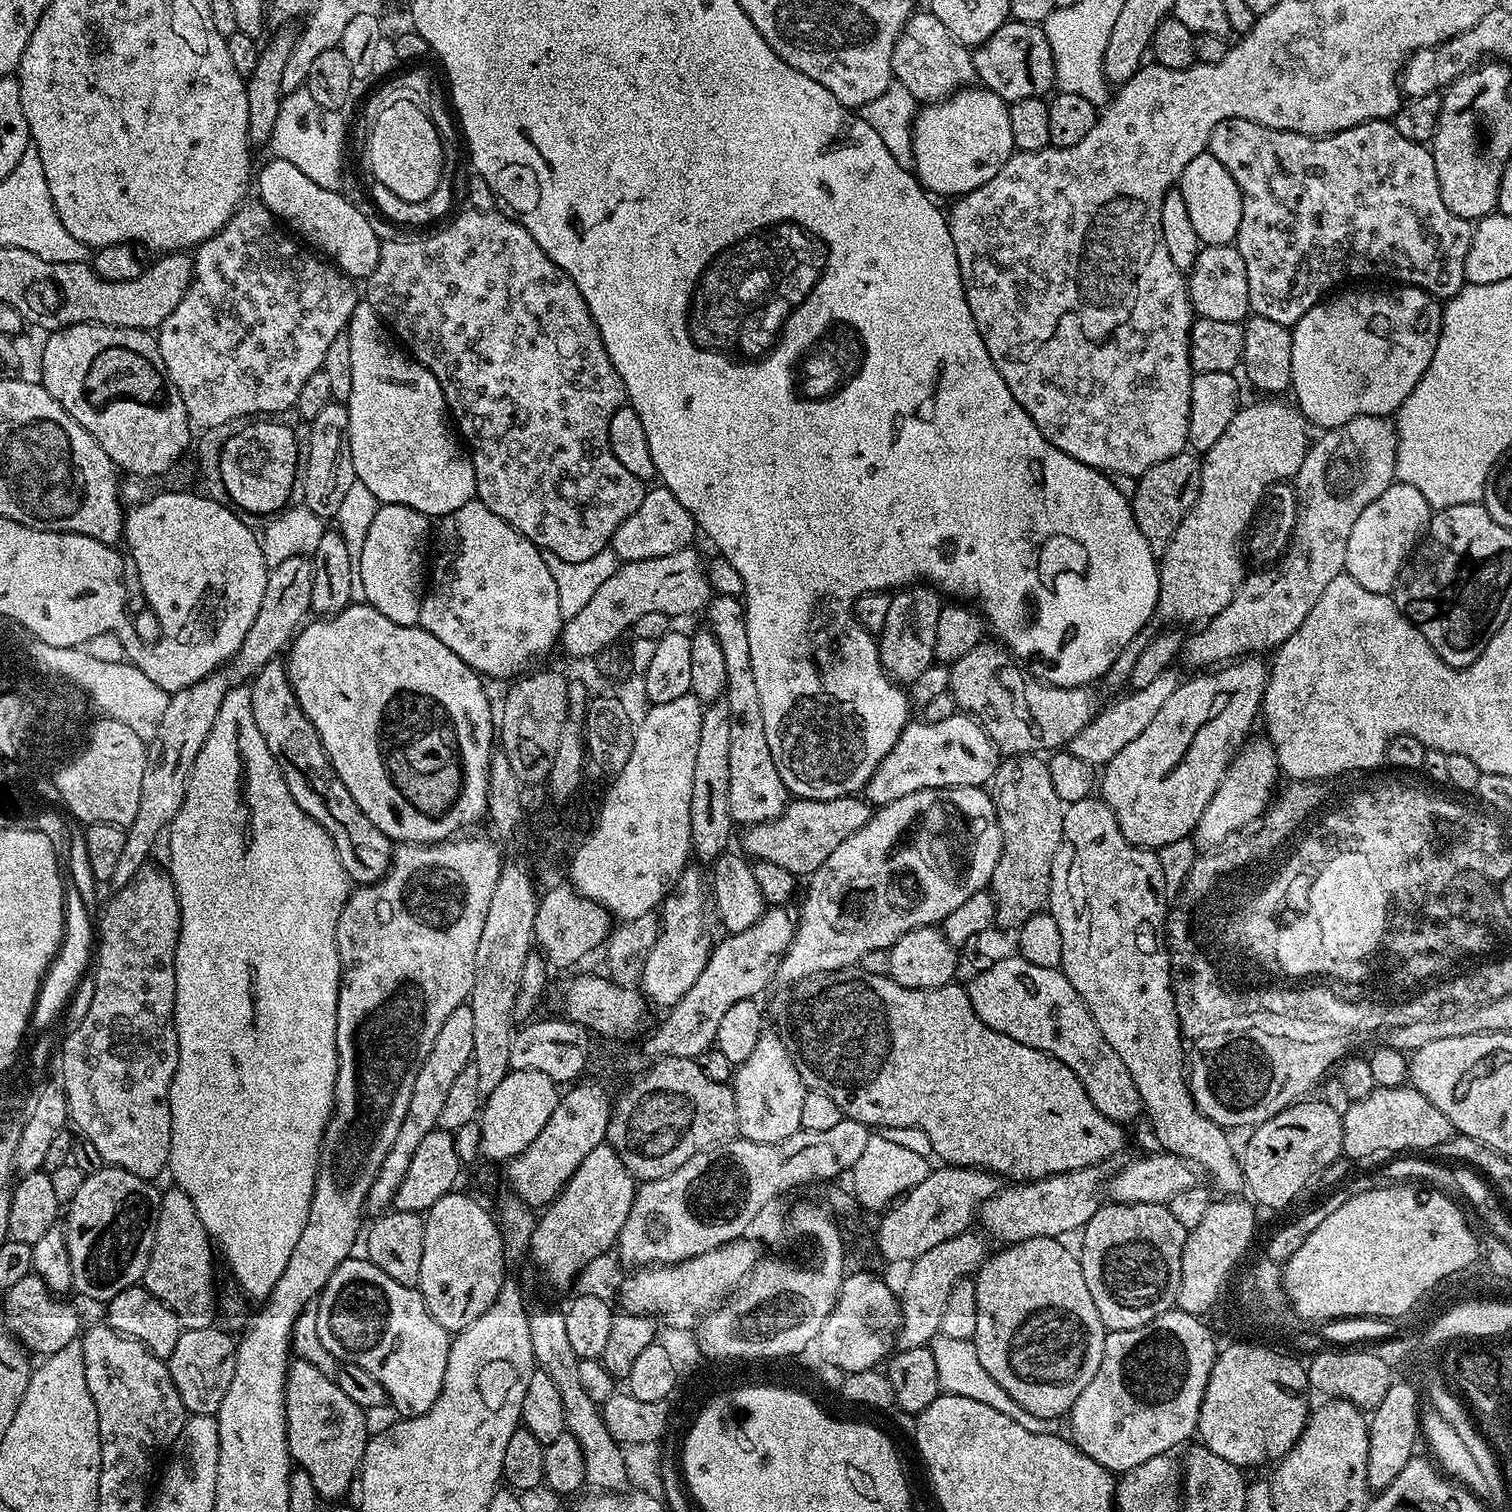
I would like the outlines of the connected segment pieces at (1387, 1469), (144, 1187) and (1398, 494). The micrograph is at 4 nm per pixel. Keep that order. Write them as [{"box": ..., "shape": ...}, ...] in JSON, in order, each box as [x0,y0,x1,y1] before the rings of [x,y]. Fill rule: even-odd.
[{"box":[1367,1381,1420,1492],"shape":[[[1393,1381],[1386,1398],[1373,1409],[1369,1419],[1367,1482],[1369,1489],[1376,1492],[1388,1486],[1416,1452],[1420,1436],[1418,1393],[1413,1383],[1406,1382]]]},{"box":[62,1166,158,1302],"shape":[[[105,1166],[87,1173],[78,1194],[67,1201],[62,1227],[66,1254],[70,1256],[72,1288],[86,1299],[107,1302],[114,1294],[122,1294],[122,1290],[135,1288],[143,1281],[156,1229],[158,1192],[152,1187],[130,1170]]]},{"box":[1344,482,1433,593],"shape":[[[1394,482],[1358,514],[1354,530],[1350,530],[1350,542],[1346,542],[1344,572],[1354,578],[1358,586],[1366,586],[1366,590],[1391,593],[1400,577],[1400,569],[1427,533],[1433,515],[1433,508],[1422,498],[1422,490]]]}]

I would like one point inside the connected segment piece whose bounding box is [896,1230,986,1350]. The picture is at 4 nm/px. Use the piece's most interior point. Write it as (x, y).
(930, 1277)

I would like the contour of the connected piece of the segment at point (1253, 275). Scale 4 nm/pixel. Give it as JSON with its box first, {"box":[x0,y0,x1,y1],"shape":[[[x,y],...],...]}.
{"box":[1206,118,1473,326],"shape":[[[1230,118],[1214,126],[1206,151],[1214,158],[1218,158],[1218,162],[1222,162],[1226,170],[1230,170],[1230,178],[1234,178],[1240,191],[1242,222],[1238,226],[1234,246],[1238,254],[1242,254],[1242,262],[1246,262],[1246,282],[1250,282],[1250,309],[1255,315],[1270,318],[1270,322],[1295,326],[1302,318],[1302,314],[1306,314],[1314,305],[1325,299],[1326,294],[1340,286],[1335,284],[1340,284],[1351,276],[1385,276],[1388,279],[1385,281],[1395,282],[1400,286],[1420,288],[1444,302],[1451,300],[1464,289],[1466,254],[1470,252],[1473,221],[1458,218],[1458,214],[1446,210],[1446,202],[1442,202],[1442,190],[1438,186],[1438,174],[1434,170],[1431,151],[1423,144],[1410,142],[1410,138],[1402,138],[1402,134],[1398,134],[1391,119],[1367,120],[1358,126],[1350,126],[1346,130],[1335,132],[1333,136],[1315,137],[1286,130],[1274,130],[1242,118]]]}

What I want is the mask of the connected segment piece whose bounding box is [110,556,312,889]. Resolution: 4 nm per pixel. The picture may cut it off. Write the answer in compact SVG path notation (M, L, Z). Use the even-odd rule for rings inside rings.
M307 556L286 559L273 567L268 573L265 594L262 604L255 615L250 630L243 639L241 648L230 657L228 662L212 672L202 682L194 682L194 686L186 686L186 690L178 690L169 695L166 712L154 733L152 741L146 744L148 753L142 770L142 798L138 798L138 815L134 822L126 828L126 846L114 862L114 874L110 884L113 889L121 888L131 882L138 870L149 863L148 855L156 844L156 839L167 833L172 820L184 801L186 786L190 774L194 770L194 762L210 734L210 726L214 724L214 714L218 714L218 706L222 706L222 698L231 688L239 688L251 681L267 664L273 663L276 656L291 645L298 629L305 623L312 603L310 602L310 578L312 577L312 561Z

